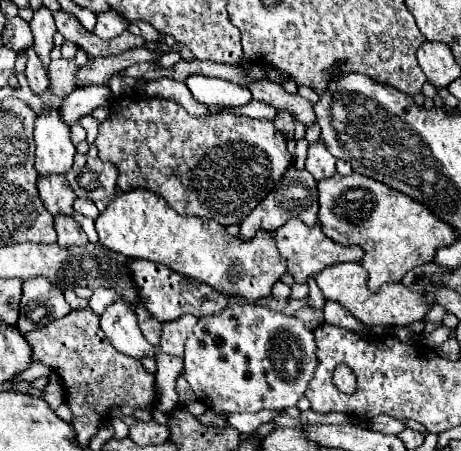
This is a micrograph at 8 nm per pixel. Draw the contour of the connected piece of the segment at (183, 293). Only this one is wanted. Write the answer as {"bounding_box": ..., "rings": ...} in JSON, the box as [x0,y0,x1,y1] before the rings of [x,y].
{"bounding_box":[130,260,228,322],"rings":[[[130,260],[130,270],[134,274],[134,282],[140,290],[142,306],[148,308],[148,312],[158,318],[160,322],[176,320],[184,314],[192,314],[196,318],[208,316],[212,312],[220,312],[228,304],[228,296],[220,296],[220,292],[212,292],[208,284],[200,284],[196,280],[188,280],[188,276],[180,276],[178,272],[172,272],[164,264],[156,264],[150,260]]]}

